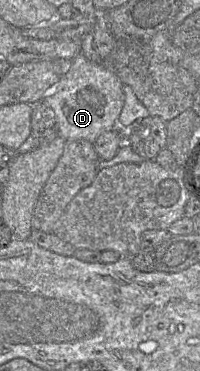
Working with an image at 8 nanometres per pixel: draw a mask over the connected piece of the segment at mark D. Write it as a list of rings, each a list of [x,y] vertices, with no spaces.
[[[80,53],[63,66],[58,84],[41,102],[53,110],[59,136],[65,141],[88,140],[94,143],[103,132],[118,128],[124,100],[123,83],[118,76]]]

